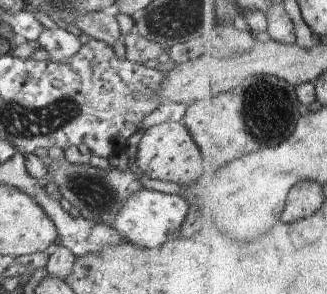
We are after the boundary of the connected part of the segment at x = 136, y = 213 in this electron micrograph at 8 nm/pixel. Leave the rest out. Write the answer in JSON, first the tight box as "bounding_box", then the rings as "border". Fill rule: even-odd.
{"bounding_box":[114,189,191,248],"border":[[[141,189],[133,193],[115,217],[114,228],[122,238],[143,248],[161,247],[165,242],[174,240],[191,228],[189,205],[180,194],[167,194],[151,189]]]}

